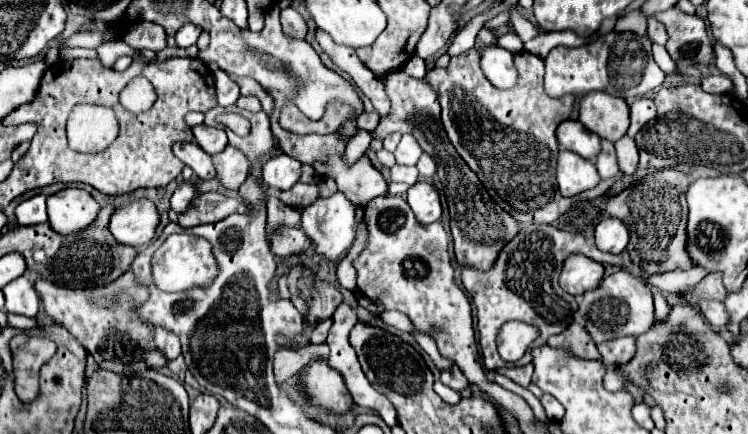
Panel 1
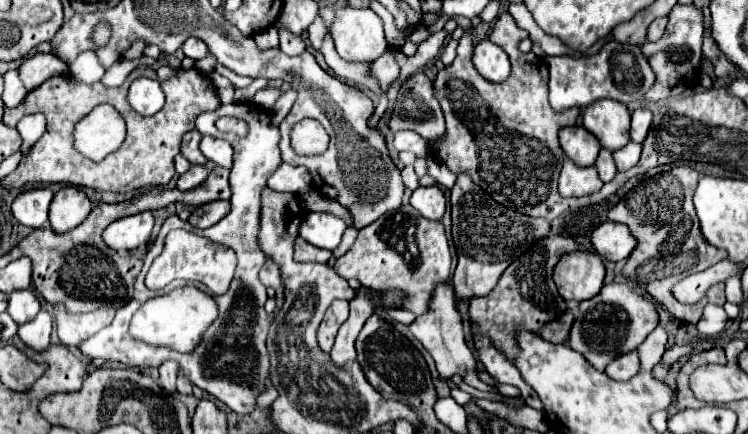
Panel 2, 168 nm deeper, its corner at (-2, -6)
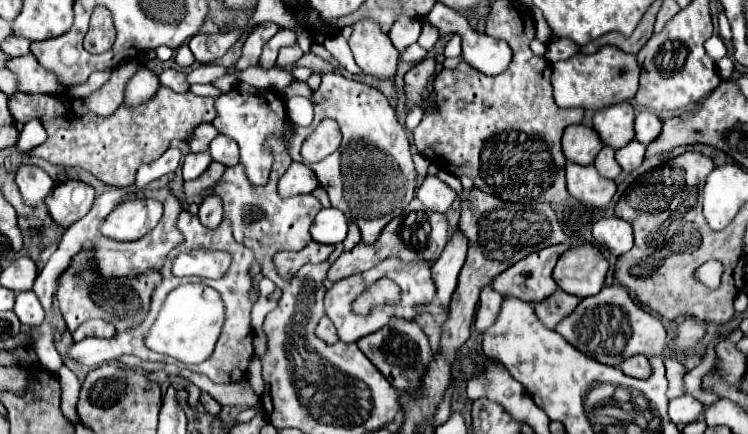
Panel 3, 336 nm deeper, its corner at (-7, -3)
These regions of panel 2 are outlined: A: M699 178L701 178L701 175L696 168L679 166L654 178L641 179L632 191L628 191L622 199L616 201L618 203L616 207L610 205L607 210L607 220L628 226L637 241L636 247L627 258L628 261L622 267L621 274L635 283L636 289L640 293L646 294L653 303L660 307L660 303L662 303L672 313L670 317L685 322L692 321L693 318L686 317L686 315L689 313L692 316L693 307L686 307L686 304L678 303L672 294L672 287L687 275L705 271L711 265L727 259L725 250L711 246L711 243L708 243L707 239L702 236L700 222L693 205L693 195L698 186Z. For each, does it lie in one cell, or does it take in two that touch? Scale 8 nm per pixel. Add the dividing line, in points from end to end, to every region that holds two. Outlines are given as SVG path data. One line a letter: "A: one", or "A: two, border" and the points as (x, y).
A: one

